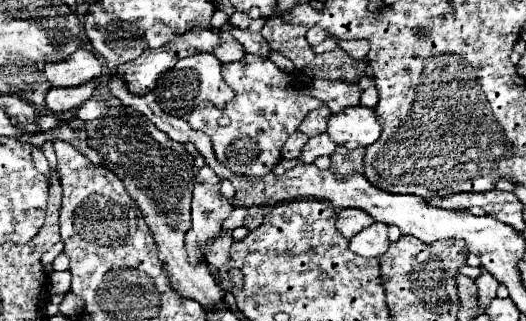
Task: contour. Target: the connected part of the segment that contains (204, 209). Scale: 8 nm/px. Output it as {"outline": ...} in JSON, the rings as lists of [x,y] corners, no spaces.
{"outline":[[[204,165],[198,175],[196,175],[196,183],[194,183],[194,197],[192,197],[192,227],[186,233],[186,249],[188,255],[192,257],[192,265],[202,265],[206,263],[198,253],[204,253],[210,245],[210,241],[214,241],[218,237],[218,233],[222,233],[222,221],[226,217],[230,217],[232,213],[232,205],[226,197],[222,197],[220,193],[220,177],[216,177],[216,173]]]}

